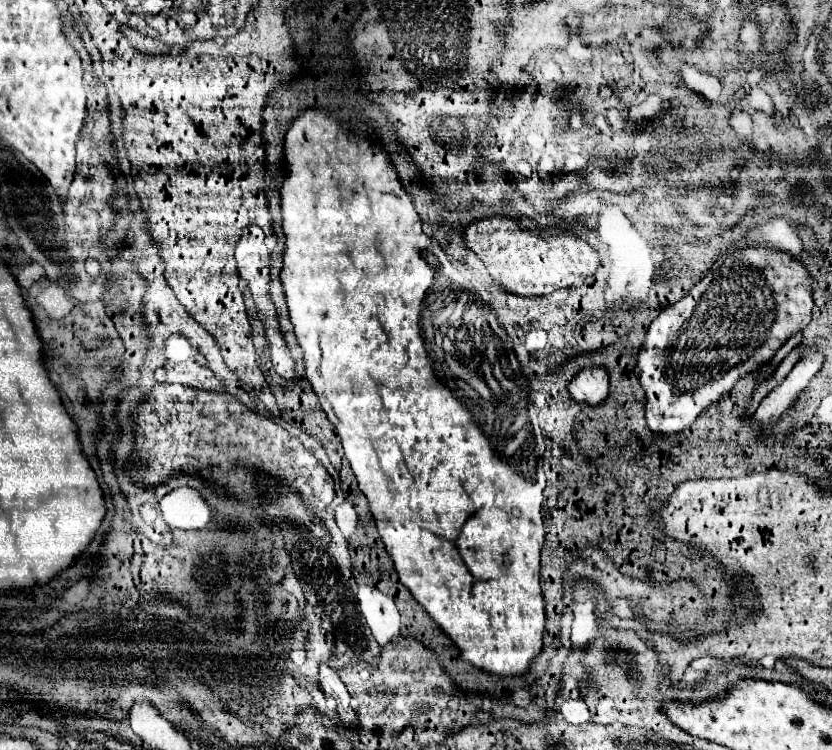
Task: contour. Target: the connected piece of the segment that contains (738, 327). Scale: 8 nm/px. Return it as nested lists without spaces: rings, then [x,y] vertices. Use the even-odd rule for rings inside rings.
[[[741,250],[739,254],[741,254],[741,260],[733,262],[729,270],[721,270],[719,274],[717,274],[717,270],[711,270],[711,274],[705,276],[701,282],[697,282],[689,290],[689,294],[685,298],[681,298],[677,304],[667,306],[647,328],[645,342],[643,342],[643,346],[639,350],[639,356],[637,356],[635,374],[639,376],[639,382],[641,382],[643,390],[645,390],[645,418],[647,418],[647,426],[649,426],[649,430],[653,434],[677,434],[677,432],[689,428],[697,420],[697,416],[703,410],[707,410],[707,406],[719,402],[725,394],[729,394],[733,390],[733,386],[741,378],[757,372],[765,362],[769,362],[773,358],[775,350],[779,346],[783,346],[783,342],[791,334],[803,330],[811,322],[811,310],[813,310],[813,298],[811,298],[813,290],[811,290],[811,284],[813,284],[813,276],[809,274],[809,270],[801,262],[797,262],[791,254],[787,254],[783,250]]]

